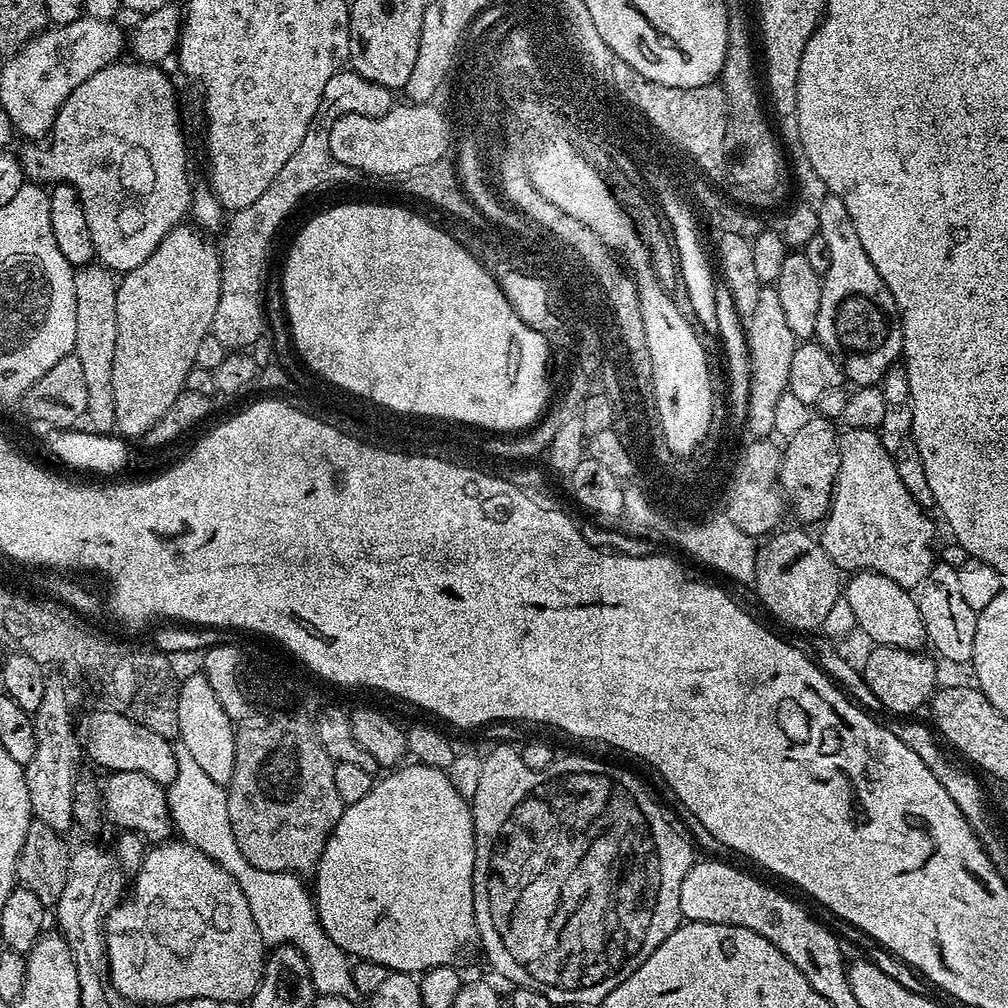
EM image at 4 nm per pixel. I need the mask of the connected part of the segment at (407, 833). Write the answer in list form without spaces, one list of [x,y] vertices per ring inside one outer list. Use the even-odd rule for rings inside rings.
[[[408,762],[389,772],[392,772],[389,776],[384,776],[381,780],[379,777],[373,783],[370,794],[366,794],[366,798],[358,798],[358,802],[345,807],[342,818],[338,818],[334,830],[329,834],[326,846],[314,869],[316,918],[320,921],[322,930],[326,930],[330,942],[334,942],[334,946],[338,946],[348,953],[349,957],[356,960],[378,962],[382,966],[386,966],[389,972],[423,974],[429,968],[437,968],[447,964],[464,966],[467,960],[475,958],[476,952],[478,956],[480,948],[480,935],[474,914],[474,890],[472,889],[476,835],[474,834],[474,822],[469,801],[465,800],[462,794],[458,794],[458,790],[454,790],[445,769],[431,768],[419,762]]]

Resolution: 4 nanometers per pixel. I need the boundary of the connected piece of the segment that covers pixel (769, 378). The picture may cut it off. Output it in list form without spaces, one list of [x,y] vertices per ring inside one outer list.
[[[764,286],[761,287],[760,293],[758,294],[758,303],[756,304],[755,309],[748,317],[743,321],[744,325],[744,341],[748,347],[748,422],[746,425],[747,431],[752,431],[751,435],[756,438],[768,438],[773,435],[772,427],[774,426],[774,409],[775,405],[778,403],[778,398],[782,396],[784,392],[788,391],[788,379],[790,378],[790,361],[794,358],[794,350],[797,346],[796,335],[790,326],[786,323],[786,318],[782,311],[782,306],[778,299],[778,290],[774,286]]]

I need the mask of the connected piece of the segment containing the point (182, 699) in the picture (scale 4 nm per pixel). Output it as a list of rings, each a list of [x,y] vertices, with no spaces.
[[[202,674],[188,676],[179,681],[176,694],[179,743],[184,743],[183,751],[191,760],[198,762],[202,770],[218,784],[227,785],[234,774],[234,750],[237,729],[232,728],[233,717],[226,714],[222,702],[210,690],[210,682]]]

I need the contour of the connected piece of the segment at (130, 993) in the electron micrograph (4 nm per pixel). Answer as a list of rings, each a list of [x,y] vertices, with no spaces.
[[[169,838],[145,851],[141,869],[138,870],[136,878],[131,881],[130,891],[104,922],[104,935],[104,949],[108,952],[108,980],[115,995],[128,1002],[137,1000],[140,1004],[168,1004],[168,1006],[175,1006],[178,1002],[194,998],[243,1002],[256,993],[260,979],[264,976],[266,945],[264,939],[258,934],[258,926],[254,926],[254,914],[250,914],[250,906],[246,902],[246,894],[242,894],[242,886],[238,886],[238,882],[234,882],[234,878],[230,878],[230,874],[226,874],[226,870],[218,866],[218,862],[206,858],[202,850],[185,844],[179,838]]]

